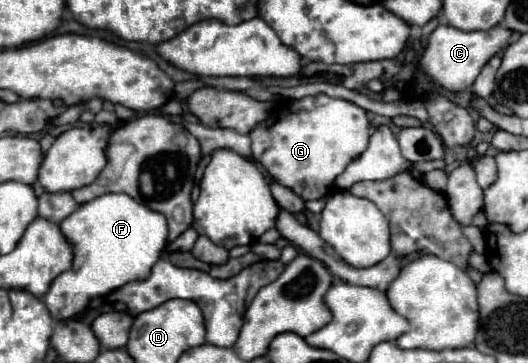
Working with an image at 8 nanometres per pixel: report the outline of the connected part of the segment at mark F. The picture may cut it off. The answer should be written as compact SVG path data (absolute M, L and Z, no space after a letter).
M105 194L93 202L81 204L61 224L63 236L73 246L73 268L59 274L43 302L55 320L67 320L83 312L83 306L97 296L105 296L125 282L145 280L163 252L191 250L197 240L193 228L185 230L175 242L167 240L167 220L163 214L141 206L127 194Z

